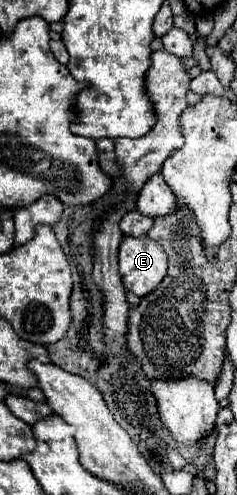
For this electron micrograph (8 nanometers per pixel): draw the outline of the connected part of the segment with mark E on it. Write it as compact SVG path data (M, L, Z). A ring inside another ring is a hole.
M123 237L119 245L119 275L127 291L143 297L167 275L167 255L163 247L145 237Z

